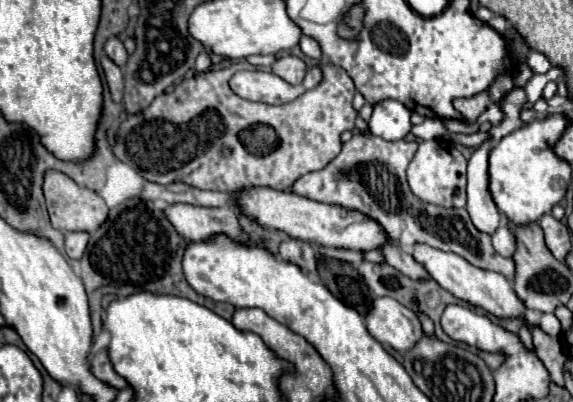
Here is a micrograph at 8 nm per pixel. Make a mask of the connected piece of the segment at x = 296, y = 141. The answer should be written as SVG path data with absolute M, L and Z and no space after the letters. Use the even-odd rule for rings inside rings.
M236 62L222 70L208 70L194 78L182 80L172 94L158 96L150 108L142 110L142 132L140 124L132 126L132 118L124 120L118 130L118 140L114 146L114 154L124 164L132 166L134 170L158 184L170 184L170 182L184 182L200 190L220 190L220 192L236 192L240 188L248 186L270 186L276 190L290 190L292 182L300 178L306 172L320 170L324 164L328 164L332 158L338 156L342 148L340 134L344 130L354 128L356 112L352 108L354 98L354 82L350 76L336 66L324 66L324 80L308 90L306 94L298 96L290 104L282 106L268 106L260 102L248 102L236 94L232 94L228 80L230 74L236 70L248 68L246 62ZM224 148L232 148L230 154L224 154Z

